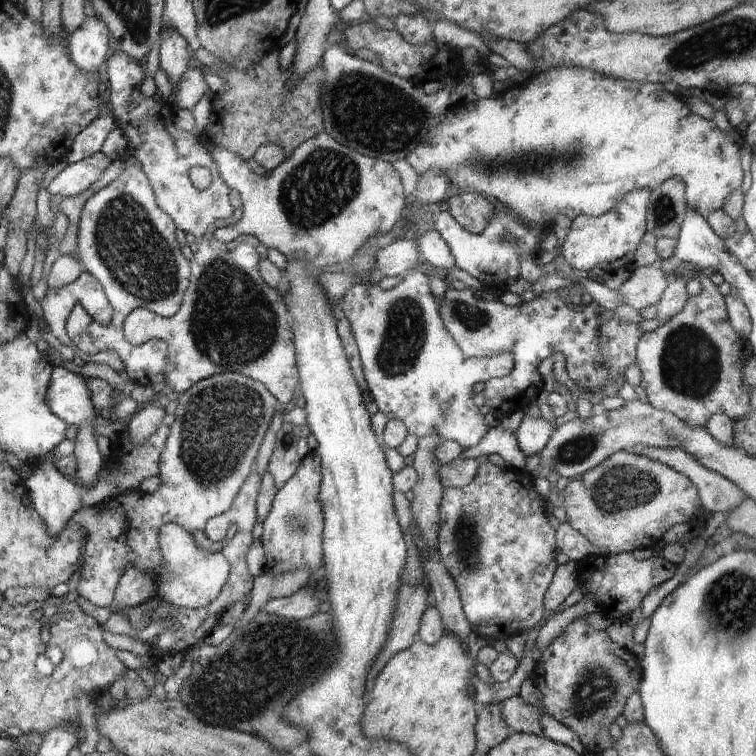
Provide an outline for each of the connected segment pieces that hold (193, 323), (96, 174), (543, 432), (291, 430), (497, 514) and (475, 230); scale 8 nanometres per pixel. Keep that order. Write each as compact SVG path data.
M202 236L202 238L195 238L195 244L198 246L198 251L193 254L193 258L190 261L190 284L186 289L182 304L180 305L180 310L178 310L178 312L171 317L160 316L159 314L150 312L142 307L132 310L132 312L124 318L123 333L124 338L126 338L126 342L132 346L138 346L144 345L152 339L163 340L169 350L169 365L166 366L166 370L164 370L164 378L166 384L169 385L169 390L174 391L179 395L184 394L184 392L188 392L188 390L190 390L190 388L192 388L192 386L194 386L197 382L210 378L215 374L222 372L240 373L261 382L270 391L270 394L272 394L276 400L279 400L280 404L284 408L291 406L299 392L299 376L298 368L296 368L296 348L294 346L294 336L292 330L290 329L290 324L288 324L288 310L282 301L283 296L280 295L277 290L274 290L274 288L270 288L270 286L262 280L260 268L258 266L260 256L258 255L256 248L252 246L252 244L248 244L248 242L244 242L244 244L238 244L236 248L232 248L232 250L224 250L224 246L216 244L212 236L210 236L210 238L204 238L204 236Z
M100 152L92 157L68 163L68 166L50 182L47 190L53 196L62 195L63 198L76 196L92 186L111 162L108 156Z
M524 415L522 423L514 432L518 448L525 457L540 455L548 444L554 428L555 425L548 423L543 416L534 418Z
M283 422L276 433L275 445L267 471L272 474L278 489L282 488L298 470L301 458L296 452L296 445L302 436L300 428L301 426L296 426L291 422Z
M486 462L477 470L472 484L464 488L443 488L437 552L456 583L464 614L476 639L507 641L513 635L536 629L548 617L543 599L558 566L555 530L547 520L547 501L535 490L536 478L526 470L498 468Z
M452 191L448 199L448 213L458 225L472 235L482 235L493 214L492 201L473 192Z

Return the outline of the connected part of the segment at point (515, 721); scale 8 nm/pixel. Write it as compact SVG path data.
M517 695L501 703L501 716L506 725L516 733L542 735L539 722L541 713Z

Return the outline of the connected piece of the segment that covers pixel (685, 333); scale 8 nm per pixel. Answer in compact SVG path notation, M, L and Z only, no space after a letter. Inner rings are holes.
M696 274L696 279L700 282L701 292L697 296L689 296L682 311L668 323L652 332L641 334L637 343L636 363L642 371L641 386L651 406L674 414L689 426L705 427L715 413L726 414L733 422L746 415L750 387L741 380L745 342L730 325L725 298L708 276Z

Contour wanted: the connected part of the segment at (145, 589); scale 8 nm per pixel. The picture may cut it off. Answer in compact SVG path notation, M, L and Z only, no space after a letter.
M128 566L114 589L110 612L116 608L136 607L151 599L156 593L156 583L150 574L142 574L136 566Z

